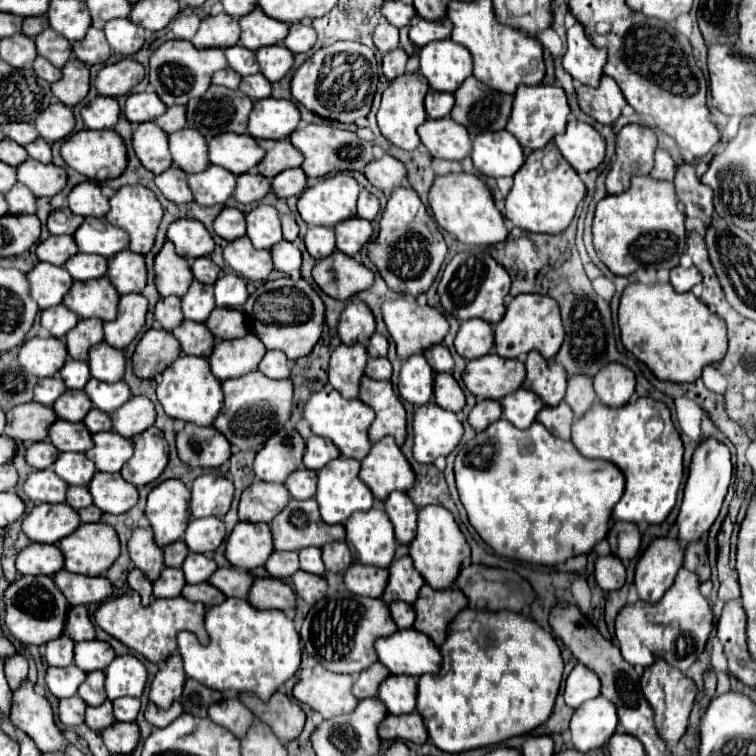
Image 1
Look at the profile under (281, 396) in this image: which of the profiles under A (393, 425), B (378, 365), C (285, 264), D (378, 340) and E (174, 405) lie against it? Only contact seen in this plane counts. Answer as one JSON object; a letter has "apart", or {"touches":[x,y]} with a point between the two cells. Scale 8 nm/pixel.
{"A":"apart","B":"apart","C":"apart","D":"apart","E":{"touches":[223,402]}}

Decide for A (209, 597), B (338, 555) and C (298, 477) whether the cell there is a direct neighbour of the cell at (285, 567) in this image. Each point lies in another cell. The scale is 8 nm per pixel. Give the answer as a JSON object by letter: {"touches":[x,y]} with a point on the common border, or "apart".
{"A":"apart","B":"apart","C":"apart"}

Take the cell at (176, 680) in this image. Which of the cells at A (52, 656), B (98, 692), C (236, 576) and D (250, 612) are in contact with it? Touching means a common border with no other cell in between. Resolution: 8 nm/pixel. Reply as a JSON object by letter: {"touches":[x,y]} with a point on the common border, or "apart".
{"A":"apart","B":"apart","C":"apart","D":{"touches":[182,664]}}

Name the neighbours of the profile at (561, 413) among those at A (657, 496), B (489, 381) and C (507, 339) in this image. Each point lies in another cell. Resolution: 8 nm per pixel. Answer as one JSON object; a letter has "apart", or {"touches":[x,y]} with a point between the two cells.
{"A":{"touches":[570,429]},"B":"apart","C":"apart"}

